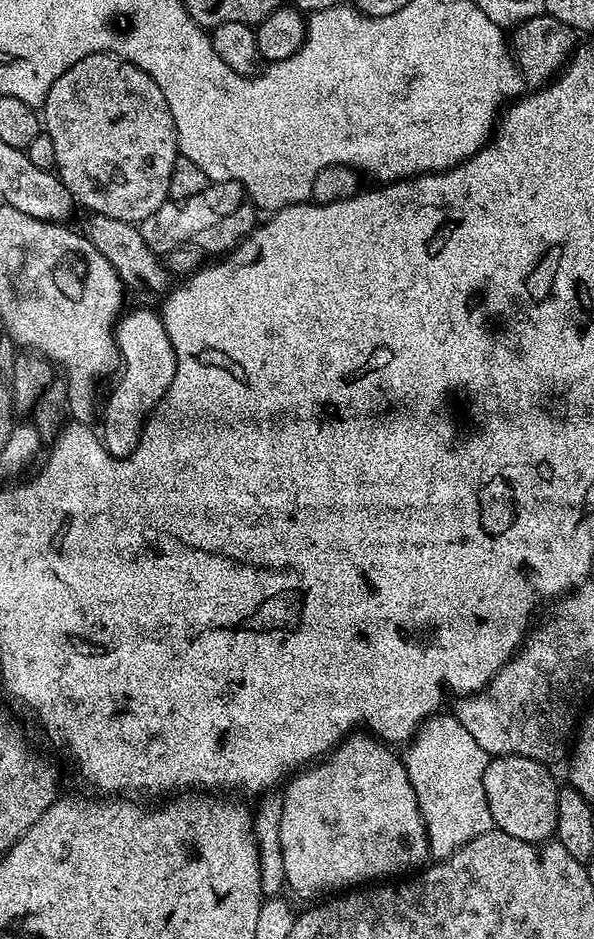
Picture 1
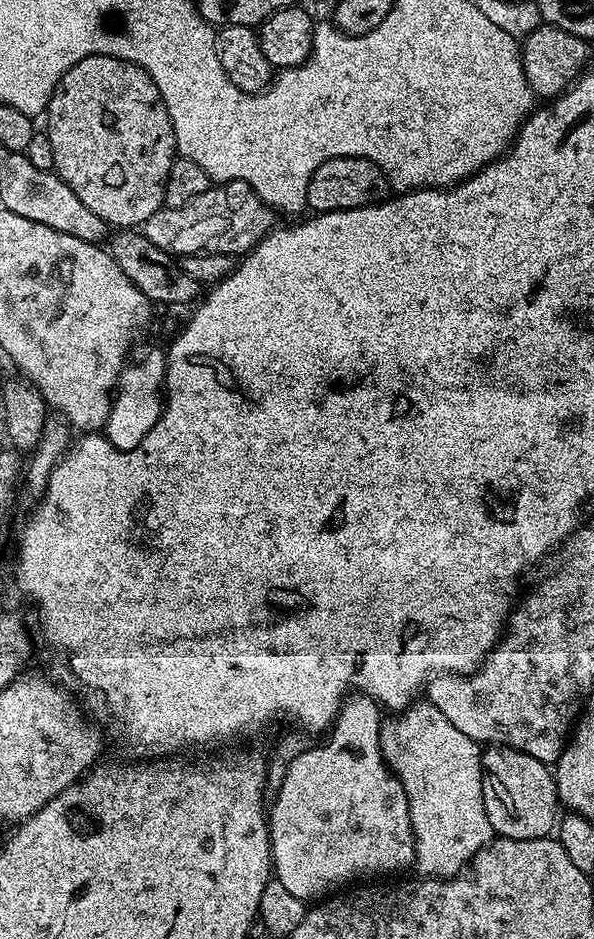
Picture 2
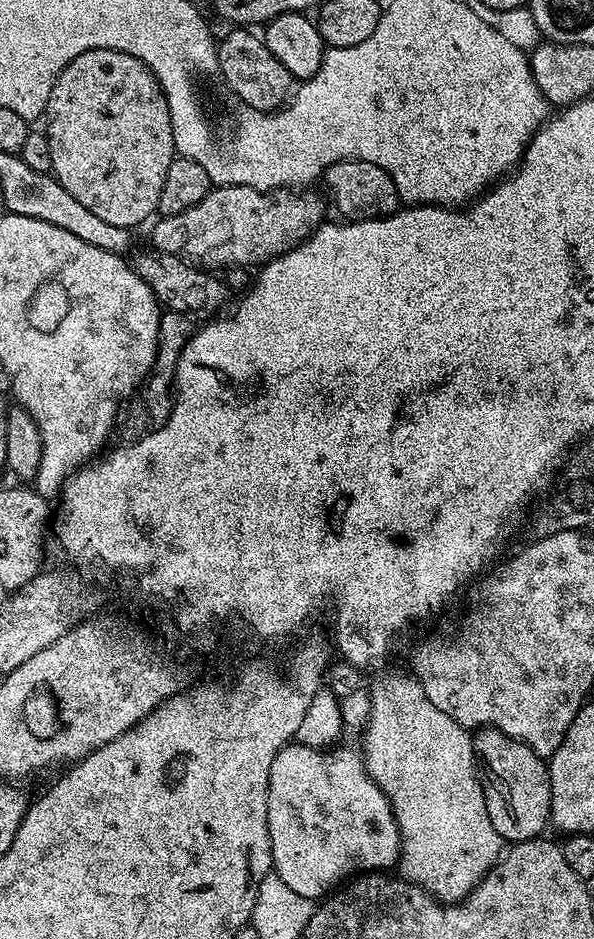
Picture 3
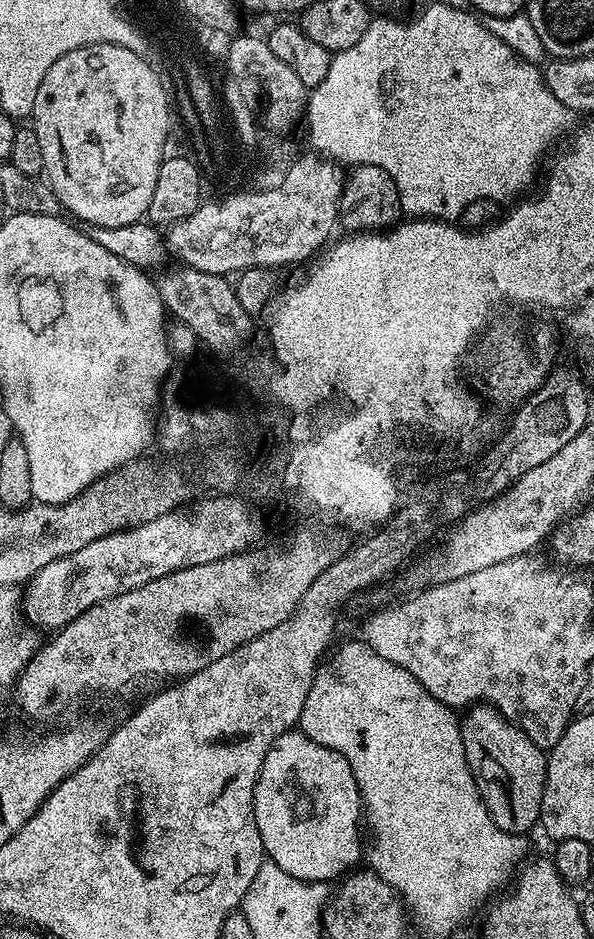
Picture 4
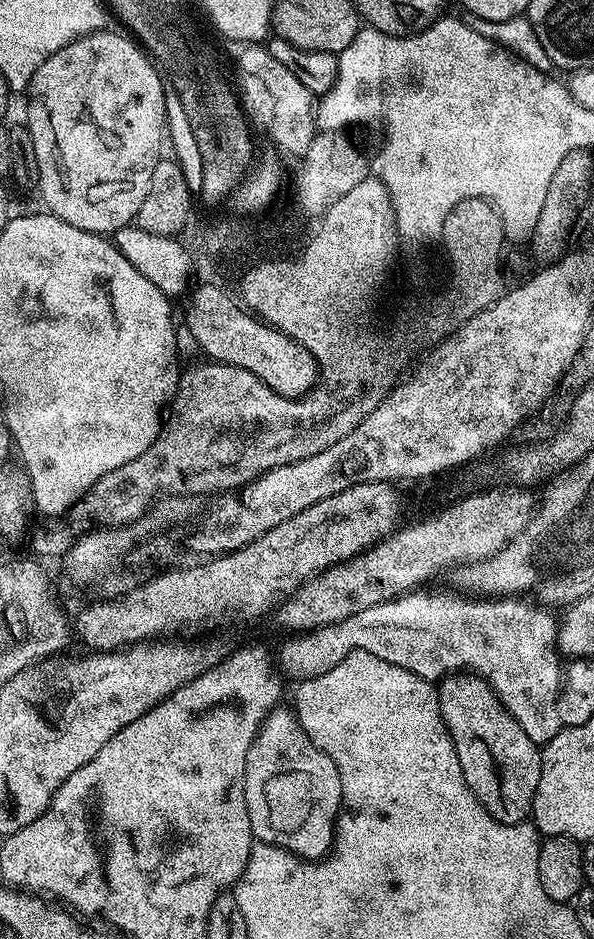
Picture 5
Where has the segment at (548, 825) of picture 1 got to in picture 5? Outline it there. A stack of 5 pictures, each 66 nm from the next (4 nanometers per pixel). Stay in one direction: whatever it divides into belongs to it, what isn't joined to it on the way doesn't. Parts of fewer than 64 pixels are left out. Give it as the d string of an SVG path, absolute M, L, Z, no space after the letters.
M455 675L441 681L438 691L440 713L448 733L452 735L458 762L462 762L466 786L474 790L478 802L482 802L482 806L486 806L498 822L525 823L532 815L534 794L542 774L541 749L504 709L503 702L496 697L496 691L481 676Z

